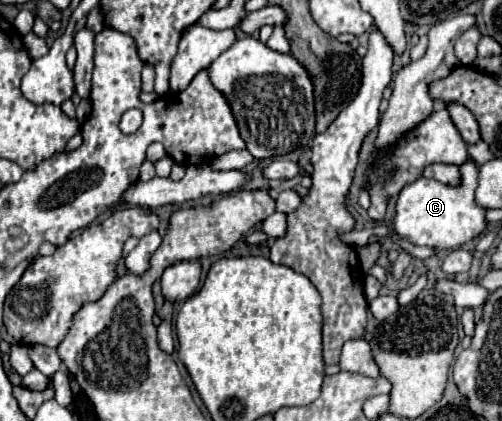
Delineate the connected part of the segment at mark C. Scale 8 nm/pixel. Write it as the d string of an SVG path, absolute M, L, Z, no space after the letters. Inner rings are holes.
M468 160L460 166L460 184L450 186L432 178L418 178L408 184L396 202L396 214L392 218L392 228L404 240L416 246L430 246L440 250L454 250L480 236L486 226L486 208L476 204L474 190L478 186L478 164Z

